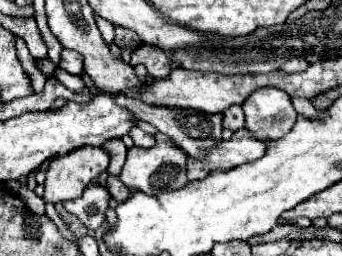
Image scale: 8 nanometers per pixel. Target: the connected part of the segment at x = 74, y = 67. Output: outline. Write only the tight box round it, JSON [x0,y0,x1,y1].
[59,50,83,74]

